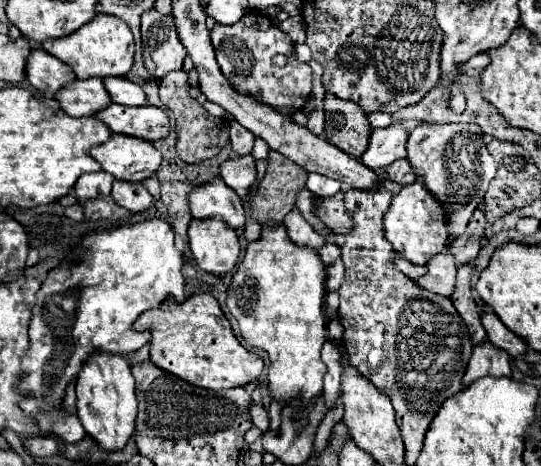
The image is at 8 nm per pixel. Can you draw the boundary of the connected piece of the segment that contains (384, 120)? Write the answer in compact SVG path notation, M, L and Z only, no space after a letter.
M374 111L370 113L370 125L376 129L376 127L388 127L392 123L392 117L388 113L382 113L382 111Z

